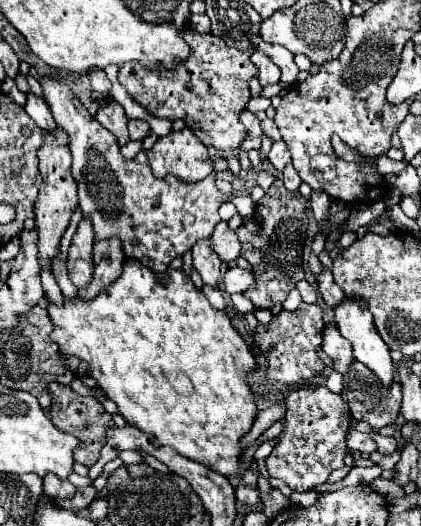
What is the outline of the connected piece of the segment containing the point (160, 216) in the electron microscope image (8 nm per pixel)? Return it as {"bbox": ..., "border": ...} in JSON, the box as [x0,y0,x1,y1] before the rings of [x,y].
{"bbox":[40,77,232,275],"border":[[[40,77],[40,85],[44,91],[44,101],[56,119],[56,125],[70,135],[70,151],[74,157],[72,177],[78,183],[82,213],[84,217],[90,217],[94,223],[96,239],[110,239],[110,237],[122,239],[126,257],[134,257],[142,265],[150,267],[156,275],[162,275],[172,259],[182,257],[184,251],[188,251],[198,239],[212,235],[216,223],[220,221],[218,215],[220,205],[232,201],[232,193],[222,193],[216,189],[214,173],[202,179],[200,183],[180,183],[180,179],[156,179],[148,165],[122,159],[116,137],[88,113],[88,109],[80,103],[80,99],[72,93],[68,85],[52,77]]]}

